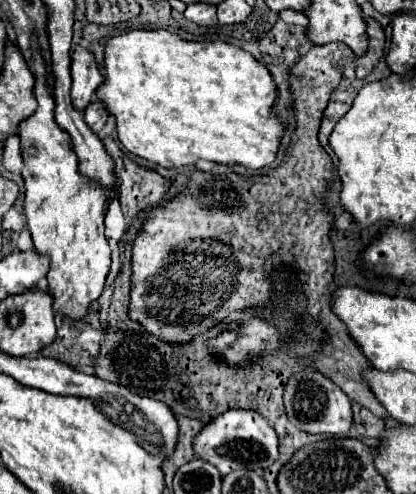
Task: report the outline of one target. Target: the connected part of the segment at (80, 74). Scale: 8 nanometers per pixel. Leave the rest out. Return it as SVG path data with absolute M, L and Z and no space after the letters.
M76 48L72 60L72 106L84 110L96 92L96 86L102 82L102 74L94 56L88 48Z

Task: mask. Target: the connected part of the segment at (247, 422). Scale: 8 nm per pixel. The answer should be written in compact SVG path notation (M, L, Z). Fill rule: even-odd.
M228 410L220 416L216 416L210 424L202 428L194 436L192 442L194 454L210 462L212 466L218 468L222 476L234 472L234 470L264 470L268 468L276 458L278 458L278 436L276 432L268 426L268 422L252 410Z

